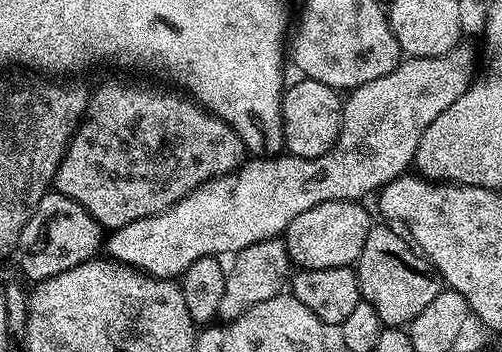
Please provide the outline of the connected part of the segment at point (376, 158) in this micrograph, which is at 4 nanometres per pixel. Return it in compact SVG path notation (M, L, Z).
M459 44L451 52L438 58L406 57L387 76L379 80L367 80L367 84L348 91L341 108L341 127L335 144L318 158L276 158L250 157L241 163L232 174L224 174L204 182L183 200L155 216L135 220L123 228L112 231L107 238L108 257L125 266L133 266L142 274L153 278L176 279L183 275L193 261L209 255L233 256L238 251L259 241L267 241L284 235L285 230L307 208L315 208L324 202L351 202L365 200L369 193L380 191L391 180L400 178L414 165L423 132L474 81L473 50L466 44Z

